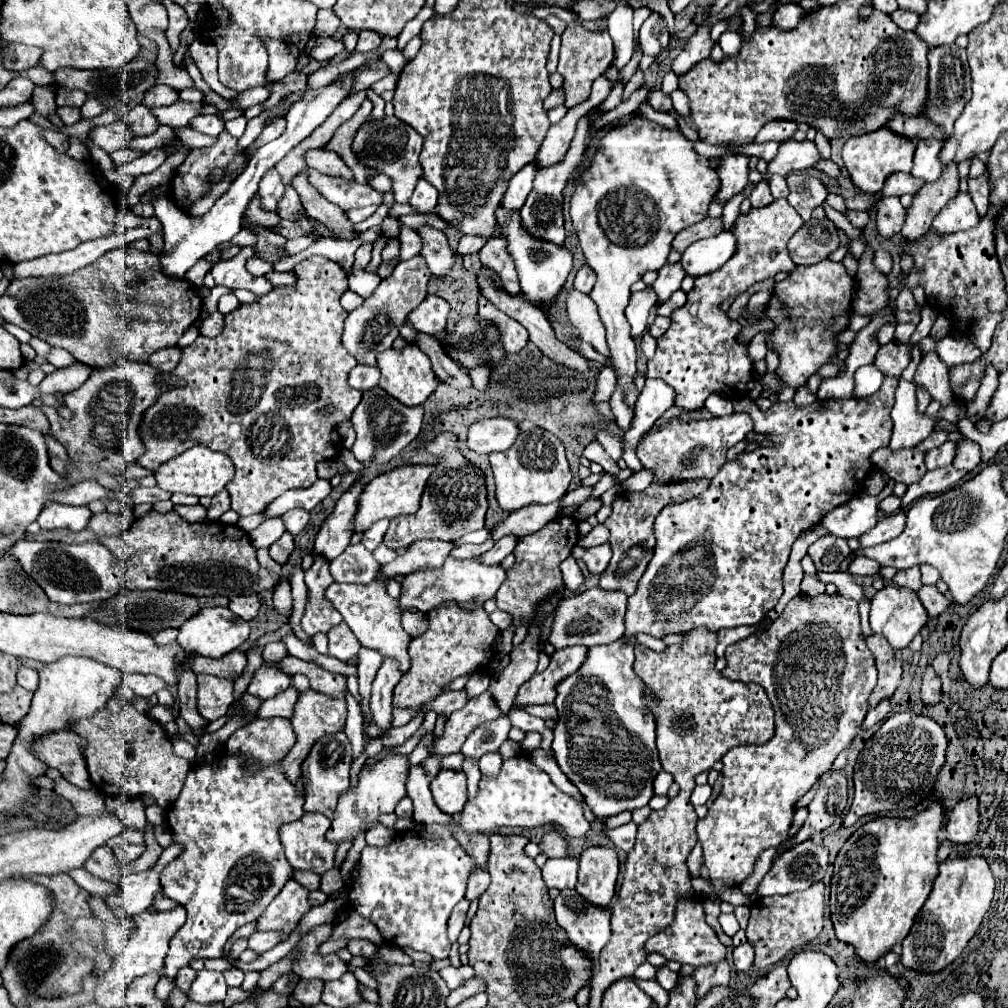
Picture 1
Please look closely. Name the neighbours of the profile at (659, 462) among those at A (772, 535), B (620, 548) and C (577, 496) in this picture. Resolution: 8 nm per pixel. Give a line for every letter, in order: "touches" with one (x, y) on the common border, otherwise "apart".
A: touches (749, 418)
B: touches (681, 482)
C: apart

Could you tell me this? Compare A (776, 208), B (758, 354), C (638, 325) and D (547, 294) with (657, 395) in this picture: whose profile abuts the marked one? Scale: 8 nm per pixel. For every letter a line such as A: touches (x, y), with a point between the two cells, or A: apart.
A: touches (668, 385)
B: apart
C: apart
D: apart

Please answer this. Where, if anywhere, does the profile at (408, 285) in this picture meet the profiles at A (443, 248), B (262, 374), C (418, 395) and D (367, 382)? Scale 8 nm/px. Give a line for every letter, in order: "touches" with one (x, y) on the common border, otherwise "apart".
A: touches (426, 263)
B: touches (343, 343)
C: touches (379, 354)
D: touches (366, 364)

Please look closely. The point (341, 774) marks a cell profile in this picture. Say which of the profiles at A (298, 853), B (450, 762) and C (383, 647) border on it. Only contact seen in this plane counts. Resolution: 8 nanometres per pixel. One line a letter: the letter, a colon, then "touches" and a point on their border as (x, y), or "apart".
A: touches (320, 813)
B: apart
C: apart

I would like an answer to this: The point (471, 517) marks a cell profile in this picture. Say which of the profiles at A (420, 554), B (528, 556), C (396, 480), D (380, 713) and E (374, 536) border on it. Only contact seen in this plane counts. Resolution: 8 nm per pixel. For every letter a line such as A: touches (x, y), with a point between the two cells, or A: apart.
A: touches (430, 538)
B: apart
C: touches (420, 498)
D: apart
E: touches (386, 530)

